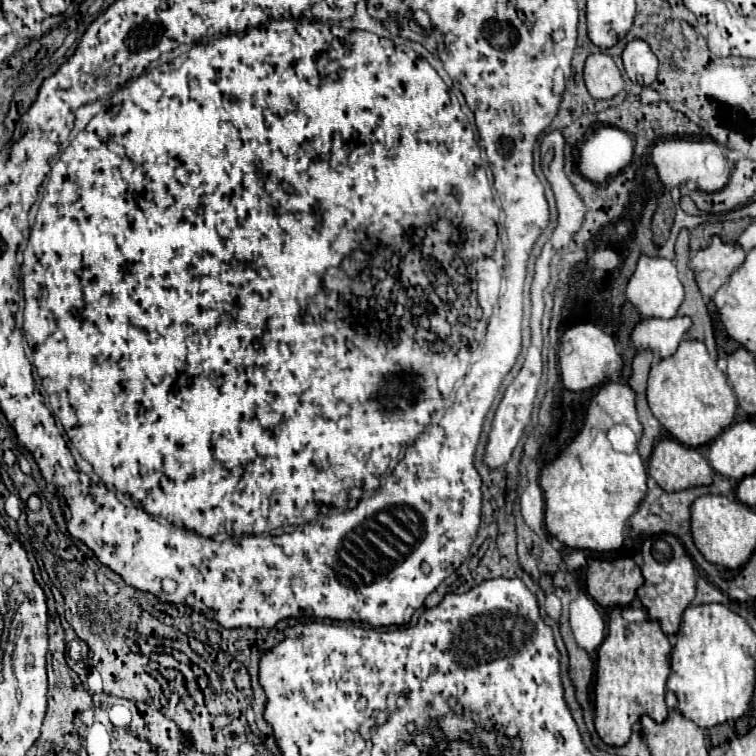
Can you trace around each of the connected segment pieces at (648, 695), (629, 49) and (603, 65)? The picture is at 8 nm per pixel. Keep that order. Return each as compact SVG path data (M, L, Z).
M617 607L609 613L609 633L597 651L595 685L595 729L607 745L625 745L641 715L649 715L657 723L667 719L665 683L671 673L669 655L671 643L667 635L643 609Z
M641 39L629 41L623 51L623 65L633 83L639 85L651 85L657 77L657 57L649 49L649 45Z
M607 53L589 55L585 61L583 77L593 99L611 99L623 89L621 73Z

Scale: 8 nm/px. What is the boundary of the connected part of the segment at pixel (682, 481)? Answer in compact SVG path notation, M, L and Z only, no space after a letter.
M661 439L651 455L649 475L665 491L683 491L713 483L709 461L695 449L675 439Z

